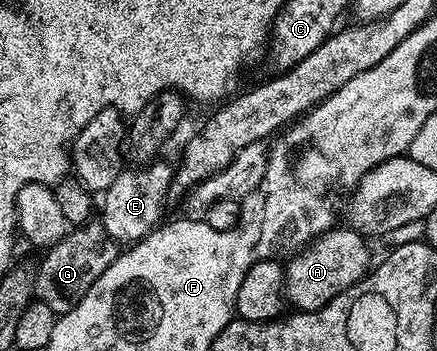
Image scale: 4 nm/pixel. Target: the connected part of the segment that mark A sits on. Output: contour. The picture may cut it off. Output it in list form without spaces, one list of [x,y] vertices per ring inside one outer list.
[[[337,225],[317,236],[290,263],[284,264],[284,296],[298,311],[318,311],[332,299],[339,297],[351,285],[361,282],[371,270],[369,247],[366,236],[354,231],[348,225]]]

